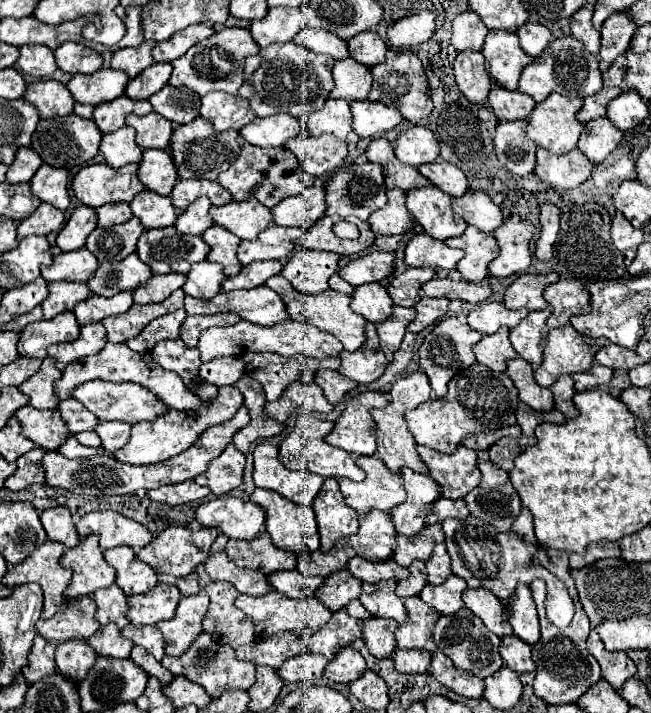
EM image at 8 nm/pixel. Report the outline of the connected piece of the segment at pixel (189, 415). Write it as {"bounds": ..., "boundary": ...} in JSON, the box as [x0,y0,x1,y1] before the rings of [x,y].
{"bounds":[113,386,243,464],"boundary":[[[227,386],[227,388],[219,388],[217,398],[203,408],[197,408],[191,412],[179,412],[179,410],[169,408],[163,416],[157,416],[155,420],[149,420],[149,422],[143,420],[139,424],[135,424],[131,430],[129,442],[123,448],[119,448],[119,452],[113,452],[113,456],[117,460],[129,462],[129,464],[157,464],[157,462],[169,460],[169,458],[185,452],[209,426],[231,420],[233,414],[241,408],[241,404],[243,404],[241,392],[235,386]]]}

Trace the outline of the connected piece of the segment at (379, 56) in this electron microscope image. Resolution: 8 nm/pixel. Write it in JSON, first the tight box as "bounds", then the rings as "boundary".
{"bounds":[349,32,387,66],"boundary":[[[363,32],[349,40],[349,56],[353,56],[359,64],[375,66],[385,60],[387,44],[377,32]]]}

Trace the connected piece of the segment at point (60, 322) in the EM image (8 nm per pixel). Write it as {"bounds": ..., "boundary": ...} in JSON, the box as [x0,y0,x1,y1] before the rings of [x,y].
{"bounds":[17,312,79,358],"boundary":[[[63,312],[51,320],[27,324],[19,334],[17,350],[21,356],[47,358],[47,346],[57,342],[73,342],[79,338],[79,324],[73,312]]]}

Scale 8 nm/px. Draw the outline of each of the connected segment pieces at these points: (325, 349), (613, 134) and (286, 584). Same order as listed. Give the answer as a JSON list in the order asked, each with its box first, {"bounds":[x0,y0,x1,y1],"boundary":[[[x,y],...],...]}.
[{"bounds":[197,320,343,362],"boundary":[[[239,320],[235,326],[225,326],[225,328],[207,328],[199,336],[197,344],[201,352],[201,360],[209,362],[215,358],[225,358],[225,356],[243,356],[249,350],[251,352],[275,352],[281,356],[295,356],[295,354],[307,354],[313,358],[325,358],[325,356],[339,356],[343,350],[343,344],[329,332],[323,332],[315,328],[313,324],[297,322],[297,320],[283,320],[273,326],[255,326],[247,320]]]},{"bounds":[577,118,623,164],"boundary":[[[595,118],[585,124],[585,130],[579,138],[577,148],[593,164],[599,164],[605,156],[609,156],[617,148],[621,138],[623,138],[623,132],[619,132],[619,128],[615,128],[607,118]]]},{"bounds":[267,570,323,598],"boundary":[[[283,570],[283,572],[273,572],[271,576],[267,576],[269,584],[291,596],[291,598],[307,598],[307,596],[313,596],[315,590],[321,586],[323,578],[321,576],[307,576],[307,574],[301,574],[299,570]]]}]

